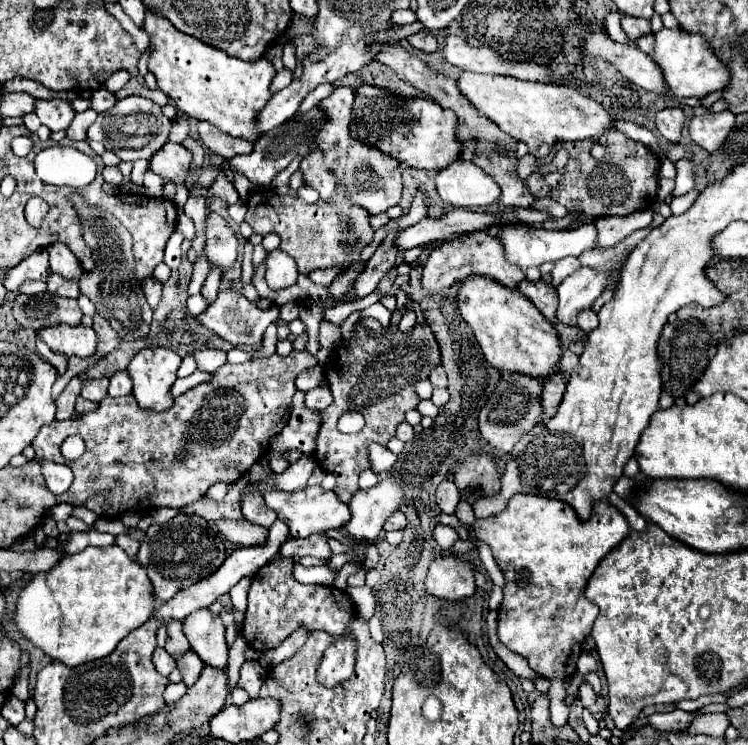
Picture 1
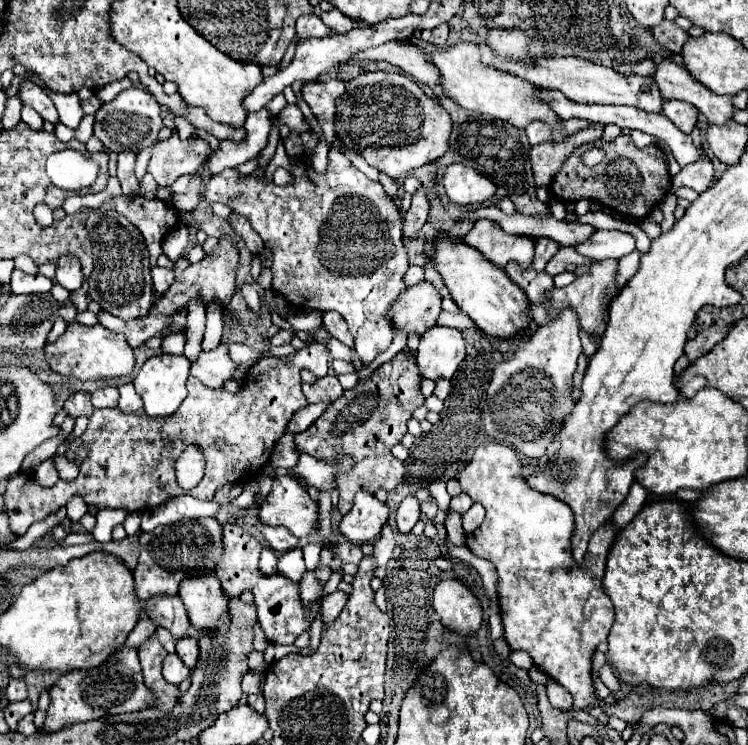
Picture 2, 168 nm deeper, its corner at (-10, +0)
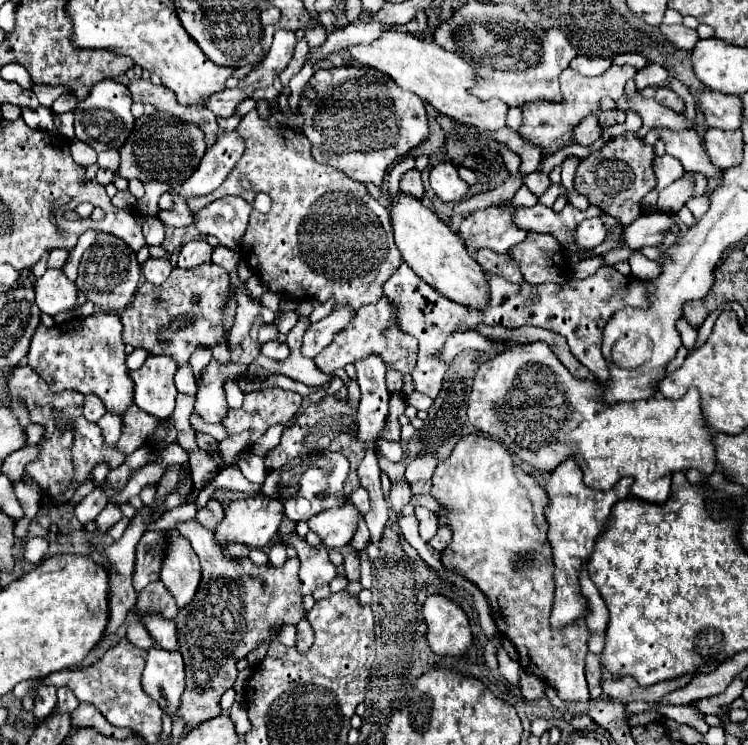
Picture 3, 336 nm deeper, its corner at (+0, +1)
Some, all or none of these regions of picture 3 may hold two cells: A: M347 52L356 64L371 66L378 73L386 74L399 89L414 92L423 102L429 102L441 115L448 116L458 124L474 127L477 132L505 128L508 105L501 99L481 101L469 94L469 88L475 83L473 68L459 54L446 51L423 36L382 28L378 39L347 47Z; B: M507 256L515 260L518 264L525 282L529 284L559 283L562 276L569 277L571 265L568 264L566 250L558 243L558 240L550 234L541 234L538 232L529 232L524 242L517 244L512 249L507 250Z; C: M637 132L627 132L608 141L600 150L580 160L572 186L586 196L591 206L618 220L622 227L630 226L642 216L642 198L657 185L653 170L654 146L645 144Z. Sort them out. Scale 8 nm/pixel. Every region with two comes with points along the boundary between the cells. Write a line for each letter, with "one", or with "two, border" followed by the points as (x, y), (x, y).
A: one
B: one
C: one

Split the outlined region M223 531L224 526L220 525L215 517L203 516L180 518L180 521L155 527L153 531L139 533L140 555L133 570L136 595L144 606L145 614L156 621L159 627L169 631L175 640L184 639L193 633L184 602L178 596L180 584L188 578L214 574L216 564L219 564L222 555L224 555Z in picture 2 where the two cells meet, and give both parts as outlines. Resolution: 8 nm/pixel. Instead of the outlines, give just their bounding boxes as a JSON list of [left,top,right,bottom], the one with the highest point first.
[[133,516,224,602],[142,595,193,640]]

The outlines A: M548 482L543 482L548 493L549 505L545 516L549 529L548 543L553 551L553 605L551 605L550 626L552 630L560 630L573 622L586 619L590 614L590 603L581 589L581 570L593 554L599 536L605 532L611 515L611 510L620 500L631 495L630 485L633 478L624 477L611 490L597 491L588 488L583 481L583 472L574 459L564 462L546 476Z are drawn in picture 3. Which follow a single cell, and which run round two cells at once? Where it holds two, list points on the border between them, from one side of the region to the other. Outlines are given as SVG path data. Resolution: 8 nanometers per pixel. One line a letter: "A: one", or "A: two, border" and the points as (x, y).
A: one

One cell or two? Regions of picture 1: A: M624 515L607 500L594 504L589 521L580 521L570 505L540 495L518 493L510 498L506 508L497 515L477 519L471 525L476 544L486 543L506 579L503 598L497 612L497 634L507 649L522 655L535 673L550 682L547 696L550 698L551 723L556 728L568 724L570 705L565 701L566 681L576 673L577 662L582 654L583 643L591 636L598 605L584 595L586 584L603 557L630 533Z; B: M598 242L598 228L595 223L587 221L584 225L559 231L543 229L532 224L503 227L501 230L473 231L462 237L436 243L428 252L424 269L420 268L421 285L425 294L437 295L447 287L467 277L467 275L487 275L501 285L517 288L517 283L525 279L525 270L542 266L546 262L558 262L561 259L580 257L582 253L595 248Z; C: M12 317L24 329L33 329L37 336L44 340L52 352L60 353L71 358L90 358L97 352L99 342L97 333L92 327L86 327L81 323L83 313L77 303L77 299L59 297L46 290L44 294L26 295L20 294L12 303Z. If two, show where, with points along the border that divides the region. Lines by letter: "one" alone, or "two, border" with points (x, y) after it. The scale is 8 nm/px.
A: one
B: two, border (496, 232), (497, 237), (502, 243), (505, 256), (523, 271)
C: two, border (79, 324), (72, 326), (66, 323), (58, 323), (36, 331)

